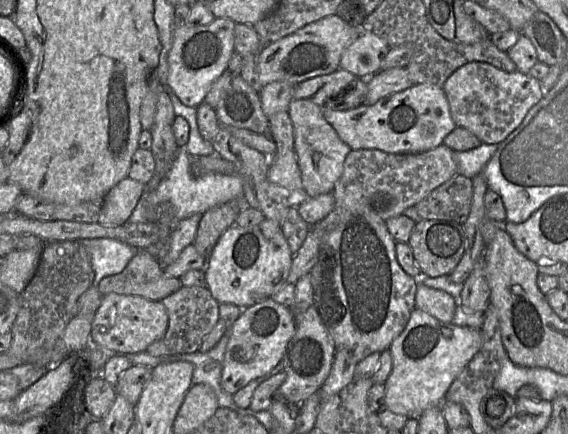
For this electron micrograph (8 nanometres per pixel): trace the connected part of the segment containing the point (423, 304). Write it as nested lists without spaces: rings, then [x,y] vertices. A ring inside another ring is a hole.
[[[422,283],[417,285],[416,308],[445,323],[453,323],[457,300],[449,293],[430,288]]]

